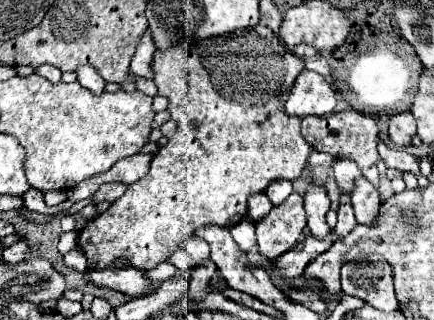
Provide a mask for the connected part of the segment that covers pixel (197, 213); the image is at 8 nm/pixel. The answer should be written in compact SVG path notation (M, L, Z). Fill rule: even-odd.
M256 25L256 27L246 27L246 29L240 29L240 31L232 31L228 35L218 35L214 39L204 39L200 43L188 43L188 41L182 41L178 45L172 45L170 49L156 49L154 53L154 61L152 61L152 71L154 71L154 85L158 89L158 95L164 95L170 99L168 103L168 113L172 115L172 119L178 123L178 131L176 135L154 155L152 163L150 163L150 171L146 177L138 179L136 183L128 185L126 187L126 193L112 203L112 207L104 213L104 215L98 215L94 217L82 231L80 231L80 249L86 253L88 257L88 267L106 267L110 265L114 259L118 257L124 257L130 261L132 267L140 269L140 271L146 271L146 269L152 269L156 267L158 263L166 261L168 255L172 255L172 251L176 249L176 243L188 239L196 229L200 227L206 227L206 225L220 225L220 227L232 227L236 223L240 223L244 217L246 217L246 201L252 193L260 193L268 187L268 183L272 179L296 179L300 177L302 169L304 169L304 163L312 151L312 147L304 141L302 133L300 133L300 121L298 117L290 117L286 111L284 111L284 99L288 99L290 95L290 89L292 89L292 83L296 81L296 75L304 69L304 61L296 57L296 61L288 61L290 59L290 53L282 47L282 43L278 41L278 37L272 33L272 29L264 27L264 25Z

